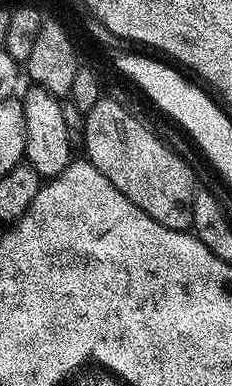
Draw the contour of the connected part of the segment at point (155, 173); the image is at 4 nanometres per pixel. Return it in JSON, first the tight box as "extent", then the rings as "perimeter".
{"extent":[82,99,198,230],"perimeter":[[[101,99],[98,103],[94,103],[92,110],[83,118],[82,135],[84,135],[84,149],[88,152],[86,160],[100,172],[100,176],[114,183],[116,192],[121,193],[124,200],[146,211],[146,215],[162,223],[162,227],[191,230],[194,215],[192,204],[198,188],[196,177],[192,174],[191,167],[174,150],[167,149],[134,114],[127,113],[116,101]]]}

